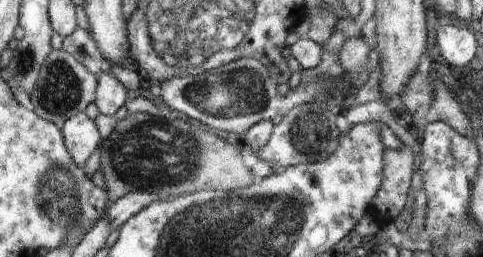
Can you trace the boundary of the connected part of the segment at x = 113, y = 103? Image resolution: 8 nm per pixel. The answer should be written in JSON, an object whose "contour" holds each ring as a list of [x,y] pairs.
{"contour":[[[100,73],[97,76],[95,105],[99,113],[114,116],[128,100],[126,88],[111,73]]]}

